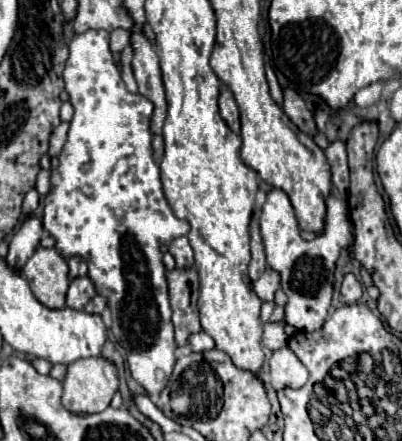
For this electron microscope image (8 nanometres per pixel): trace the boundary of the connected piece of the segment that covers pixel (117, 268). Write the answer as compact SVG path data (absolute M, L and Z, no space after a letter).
M86 31L82 35L74 35L64 67L64 83L74 107L74 117L70 121L68 141L58 157L60 165L50 171L52 187L44 199L42 223L56 239L56 249L64 257L78 255L88 263L88 277L94 281L96 291L108 299L108 307L112 311L110 331L114 333L118 345L126 349L128 369L146 393L156 399L168 383L176 363L176 341L170 319L172 309L168 303L168 281L160 245L188 235L190 223L186 219L178 219L164 197L160 167L152 159L150 145L150 117L154 113L154 105L142 95L134 95L126 89L108 47L108 31Z

